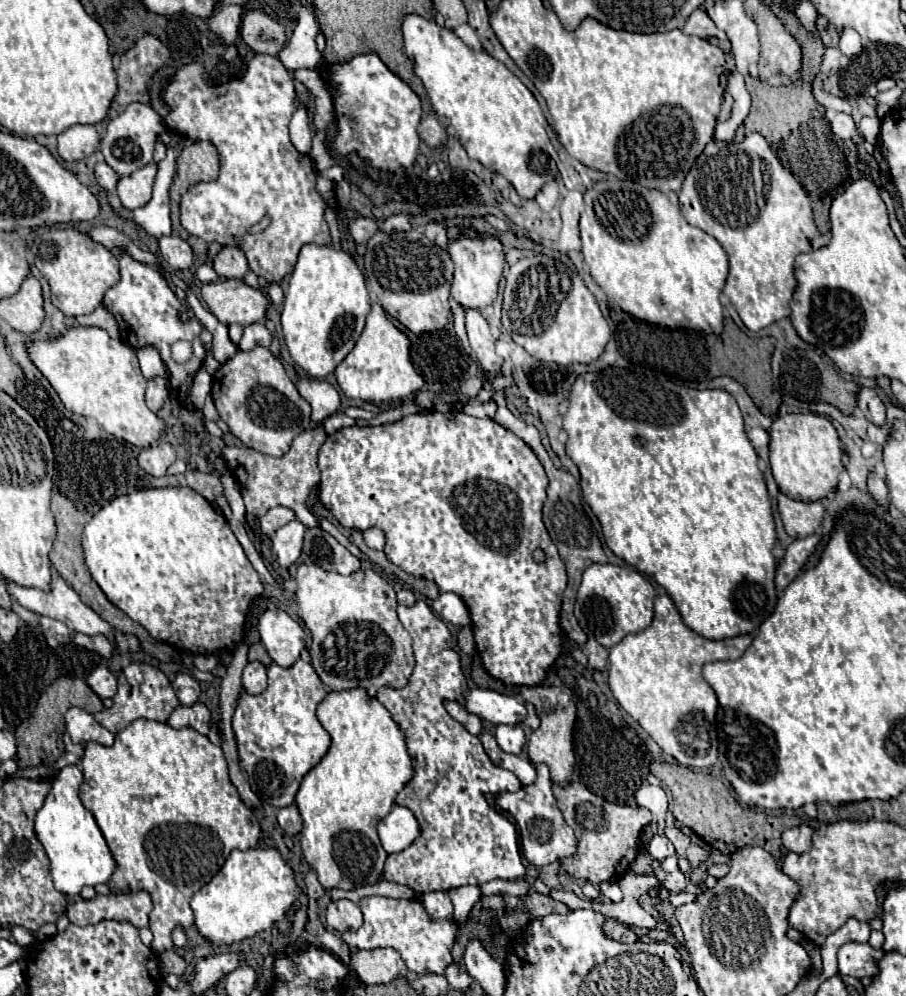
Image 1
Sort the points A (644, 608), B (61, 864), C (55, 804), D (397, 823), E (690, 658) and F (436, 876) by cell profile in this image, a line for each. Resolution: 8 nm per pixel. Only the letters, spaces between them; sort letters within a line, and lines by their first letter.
A
B C
D
E
F

